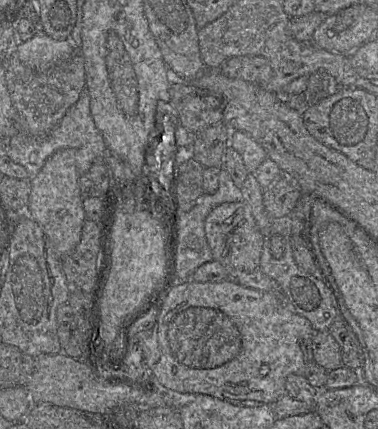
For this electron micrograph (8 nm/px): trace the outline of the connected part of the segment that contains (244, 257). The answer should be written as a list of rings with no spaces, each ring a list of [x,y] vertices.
[[[246,202],[223,203],[215,207],[206,217],[205,235],[213,260],[221,263],[230,274],[251,273],[259,269],[264,236]]]

